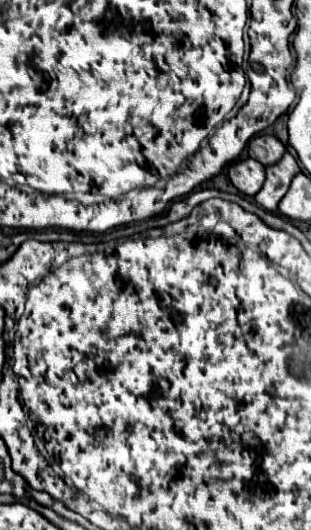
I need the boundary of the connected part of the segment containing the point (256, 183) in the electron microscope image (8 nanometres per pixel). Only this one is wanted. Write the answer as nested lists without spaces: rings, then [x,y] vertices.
[[[252,158],[240,160],[228,168],[230,182],[246,196],[256,196],[264,184],[264,166]]]

